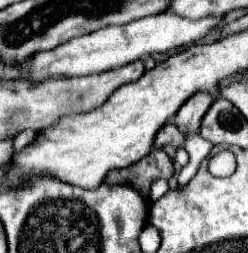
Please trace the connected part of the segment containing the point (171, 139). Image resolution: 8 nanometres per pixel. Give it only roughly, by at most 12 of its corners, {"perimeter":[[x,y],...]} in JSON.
{"perimeter":[[167,123],[155,137],[155,147],[175,145],[185,141],[183,133]]}

